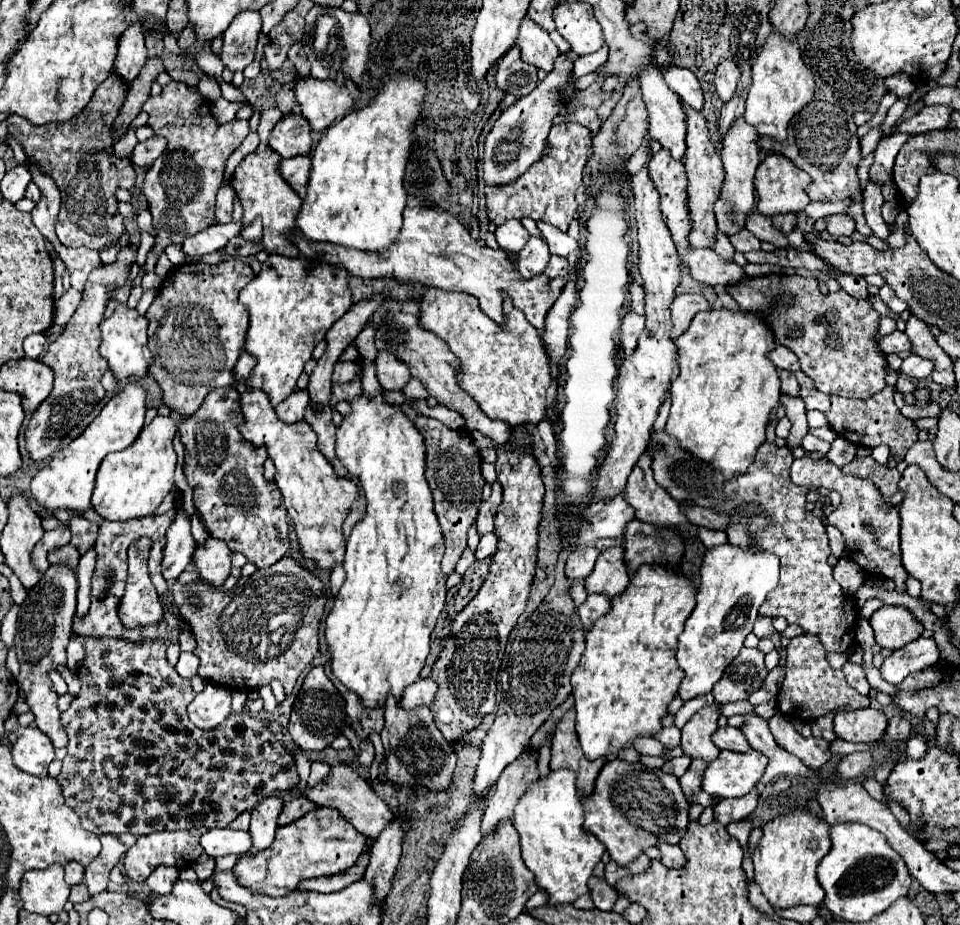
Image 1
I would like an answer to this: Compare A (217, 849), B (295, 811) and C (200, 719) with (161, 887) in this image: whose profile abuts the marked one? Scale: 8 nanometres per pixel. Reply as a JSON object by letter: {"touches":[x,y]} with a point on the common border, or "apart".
{"A":"apart","B":"apart","C":"apart"}

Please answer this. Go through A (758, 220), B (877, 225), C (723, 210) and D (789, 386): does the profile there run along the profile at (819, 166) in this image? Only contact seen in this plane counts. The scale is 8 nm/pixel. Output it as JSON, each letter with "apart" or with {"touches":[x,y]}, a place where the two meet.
{"A":"apart","B":{"touches":[864,215]},"C":{"touches":[757,144]},"D":"apart"}

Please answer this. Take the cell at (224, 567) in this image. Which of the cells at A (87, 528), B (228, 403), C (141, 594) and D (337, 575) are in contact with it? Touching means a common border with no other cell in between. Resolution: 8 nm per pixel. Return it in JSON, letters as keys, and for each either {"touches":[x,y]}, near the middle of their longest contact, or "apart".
{"A":"apart","B":{"touches":[223,541]},"C":"apart","D":"apart"}

